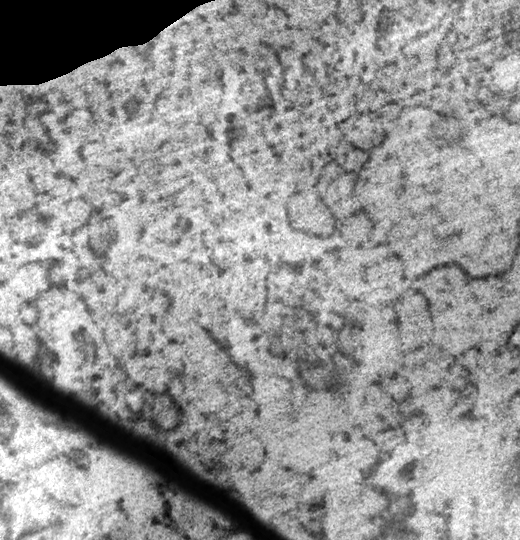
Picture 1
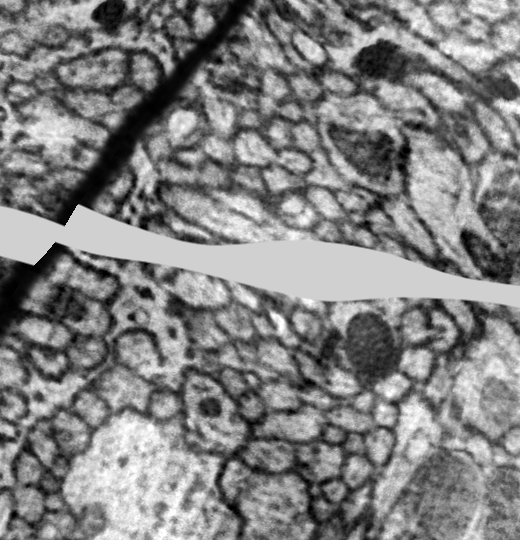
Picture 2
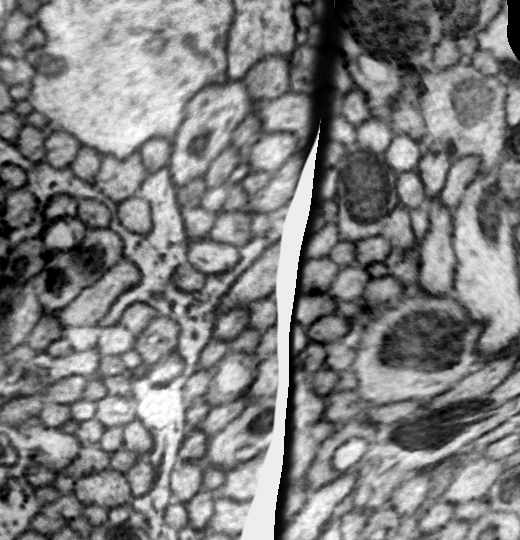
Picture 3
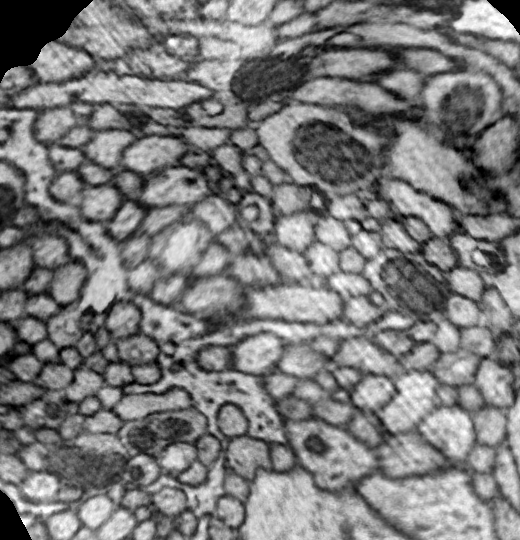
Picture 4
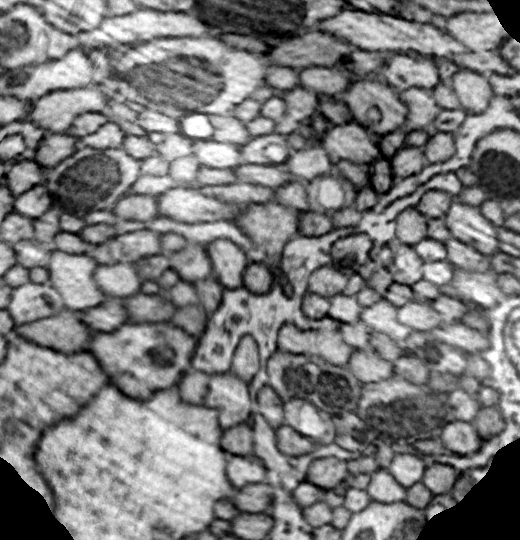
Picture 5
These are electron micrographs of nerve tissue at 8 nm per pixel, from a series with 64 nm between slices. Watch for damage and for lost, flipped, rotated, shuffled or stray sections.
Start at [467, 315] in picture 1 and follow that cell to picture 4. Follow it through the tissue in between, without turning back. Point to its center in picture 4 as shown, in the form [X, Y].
[444, 512]

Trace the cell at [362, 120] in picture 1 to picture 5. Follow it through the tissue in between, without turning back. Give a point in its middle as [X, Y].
[243, 469]

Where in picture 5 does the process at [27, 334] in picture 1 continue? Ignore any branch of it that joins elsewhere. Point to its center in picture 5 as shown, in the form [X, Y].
[360, 98]

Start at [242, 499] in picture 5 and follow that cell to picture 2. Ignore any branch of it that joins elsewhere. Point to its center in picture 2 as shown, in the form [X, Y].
[44, 447]

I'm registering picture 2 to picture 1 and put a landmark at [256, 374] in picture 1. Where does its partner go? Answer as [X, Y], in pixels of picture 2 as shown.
[284, 301]

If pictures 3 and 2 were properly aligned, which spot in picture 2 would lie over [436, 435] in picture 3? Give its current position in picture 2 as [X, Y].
[384, 54]

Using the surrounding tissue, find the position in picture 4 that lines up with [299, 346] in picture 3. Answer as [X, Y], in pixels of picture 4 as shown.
[255, 201]

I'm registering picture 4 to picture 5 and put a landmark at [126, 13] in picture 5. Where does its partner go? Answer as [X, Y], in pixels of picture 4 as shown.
[400, 90]

